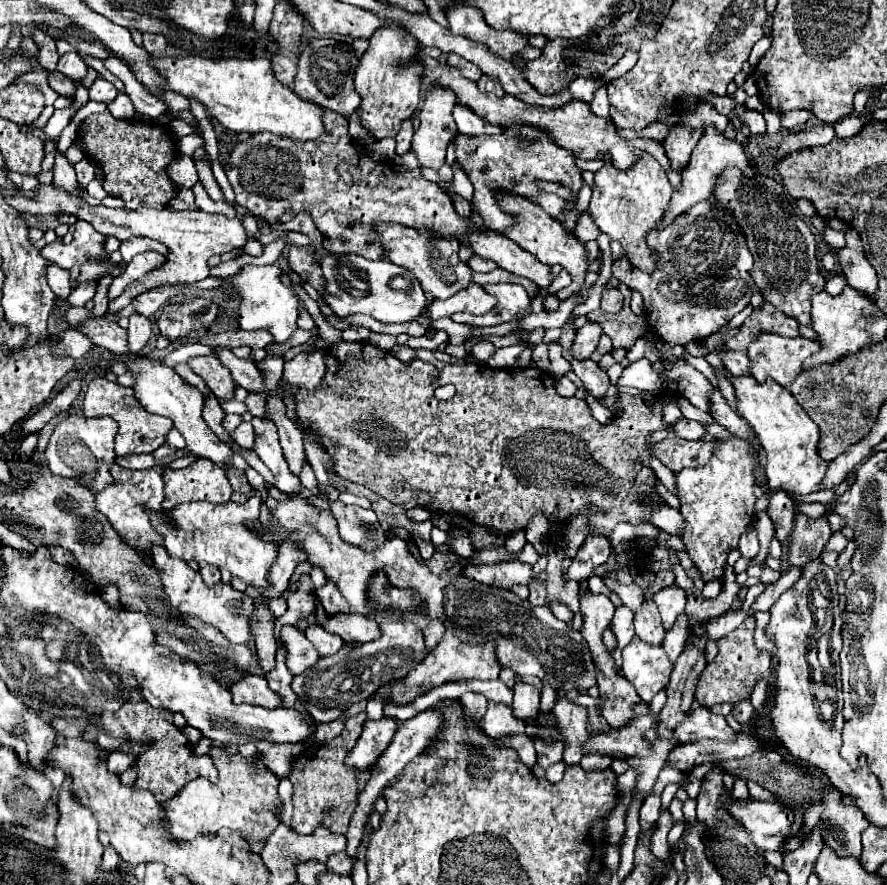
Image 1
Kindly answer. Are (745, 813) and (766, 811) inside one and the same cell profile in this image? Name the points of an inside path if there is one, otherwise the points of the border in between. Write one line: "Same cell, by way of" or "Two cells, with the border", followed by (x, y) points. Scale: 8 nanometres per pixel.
Same cell, by way of (755, 812)

